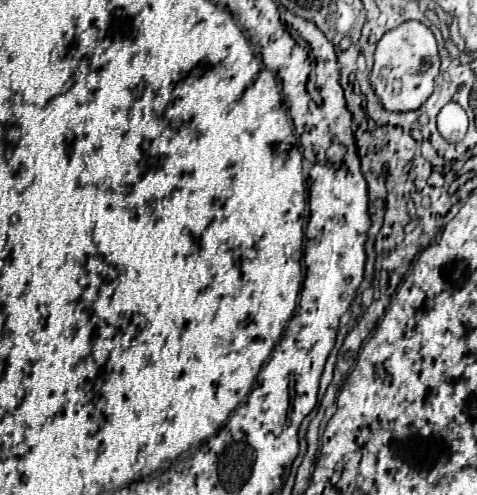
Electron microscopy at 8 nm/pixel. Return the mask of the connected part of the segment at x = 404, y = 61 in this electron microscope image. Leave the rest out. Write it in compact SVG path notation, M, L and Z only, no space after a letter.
M408 20L398 28L386 32L374 52L374 66L370 72L370 84L380 104L390 112L408 112L420 108L434 90L434 80L440 68L440 56L434 34L430 28L416 20Z

